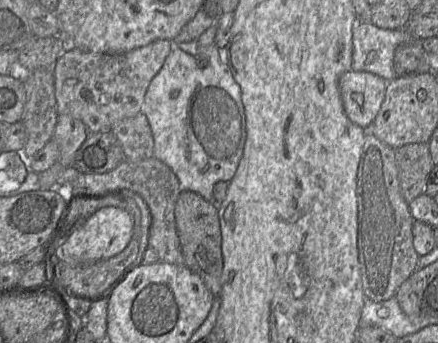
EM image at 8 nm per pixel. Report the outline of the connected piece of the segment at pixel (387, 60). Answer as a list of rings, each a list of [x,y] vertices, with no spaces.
[[[355,21],[352,36],[352,70],[373,73],[387,82],[393,80],[396,77],[394,70],[394,51],[396,47],[414,39],[418,38],[413,37],[406,28],[389,30],[375,26],[371,22]]]

